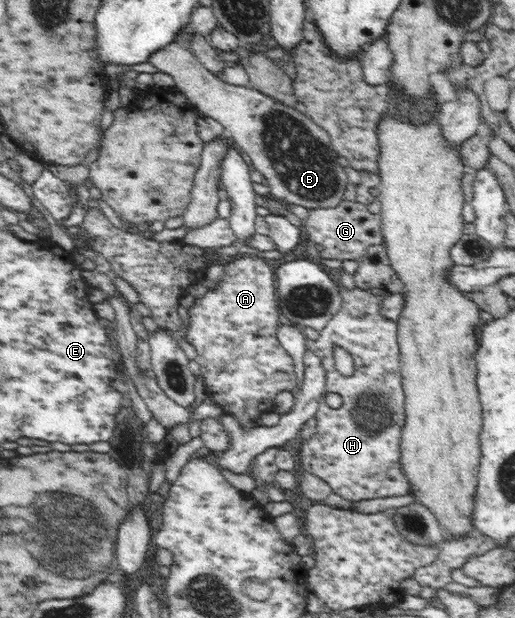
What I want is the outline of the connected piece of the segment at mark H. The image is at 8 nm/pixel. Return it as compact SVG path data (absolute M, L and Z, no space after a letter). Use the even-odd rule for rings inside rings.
M321 264L321 266L325 267L326 271L331 275L336 276L337 286L339 286L339 292L341 292L341 298L343 298L343 303L341 303L341 309L337 311L333 317L331 317L331 321L327 323L327 326L320 331L320 335L318 339L315 341L311 341L311 339L306 339L306 347L313 351L323 363L323 368L326 372L325 381L325 395L329 393L336 393L337 395L343 398L343 405L339 405L339 409L331 409L329 405L326 403L326 397L321 397L318 411L315 413L315 419L317 422L317 431L315 436L311 436L306 442L302 443L300 448L301 455L301 463L303 464L303 468L305 468L305 472L311 473L319 479L323 479L323 481L327 482L329 486L331 486L331 491L333 493L339 494L341 497L348 499L349 501L363 501L363 499L383 499L384 497L399 497L399 495L407 495L410 489L410 483L407 482L407 478L405 478L405 474L403 474L403 470L401 467L401 459L400 459L400 441L401 441L401 429L405 423L405 395L403 392L403 384L401 383L402 376L400 375L400 348L398 347L398 326L396 321L392 321L391 319L387 319L381 316L381 303L385 297L381 294L373 294L364 289L354 288L352 290L346 289L341 283L338 281L338 277L336 272L333 269L329 269L325 265ZM333 346L341 346L341 348L346 349L351 357L353 358L353 362L355 363L355 372L351 377L344 377L337 371L335 367L335 361L333 357Z

